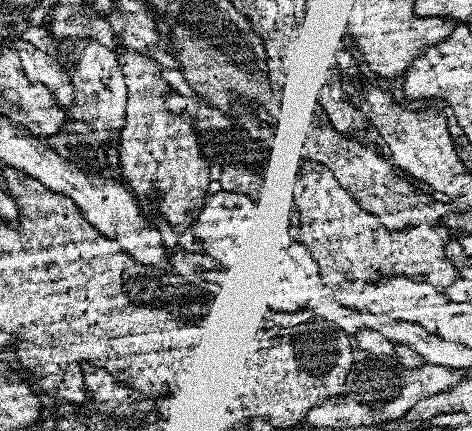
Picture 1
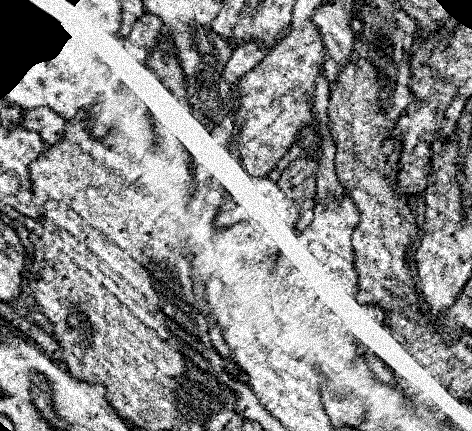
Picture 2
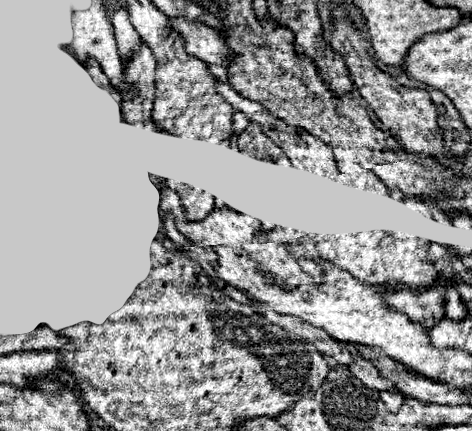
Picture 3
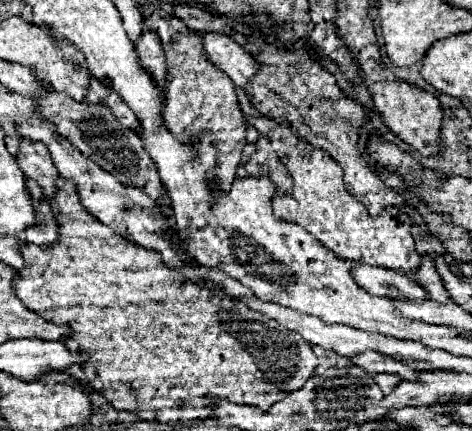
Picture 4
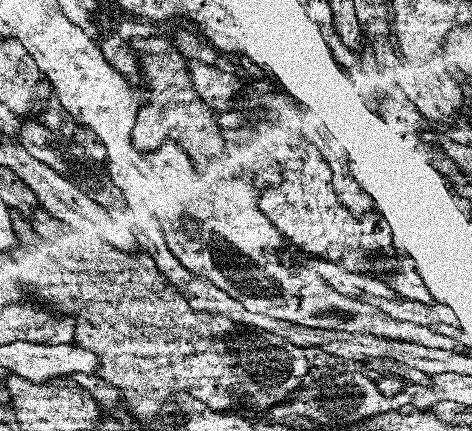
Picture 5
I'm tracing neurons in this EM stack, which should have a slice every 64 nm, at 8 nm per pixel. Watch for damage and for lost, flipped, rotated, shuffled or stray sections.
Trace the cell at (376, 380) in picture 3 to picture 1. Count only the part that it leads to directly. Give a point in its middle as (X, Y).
(370, 341)

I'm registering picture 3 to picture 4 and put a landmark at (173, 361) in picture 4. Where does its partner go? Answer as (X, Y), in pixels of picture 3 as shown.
(179, 383)

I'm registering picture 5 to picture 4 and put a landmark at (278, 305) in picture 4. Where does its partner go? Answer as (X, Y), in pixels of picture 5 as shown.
(266, 315)

